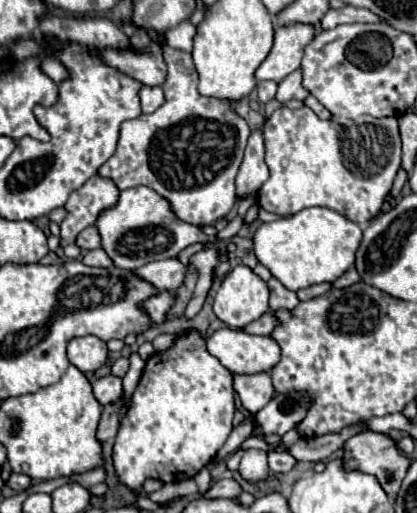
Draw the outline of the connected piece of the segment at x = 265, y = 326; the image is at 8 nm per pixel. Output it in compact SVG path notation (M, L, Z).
M267 311L267 313L265 313L265 315L261 315L257 321L249 323L249 327L245 327L243 331L253 333L253 335L271 335L271 333L273 333L273 329L275 329L275 327L279 327L279 325L281 325L281 323L279 323L279 319L275 317L275 313Z

